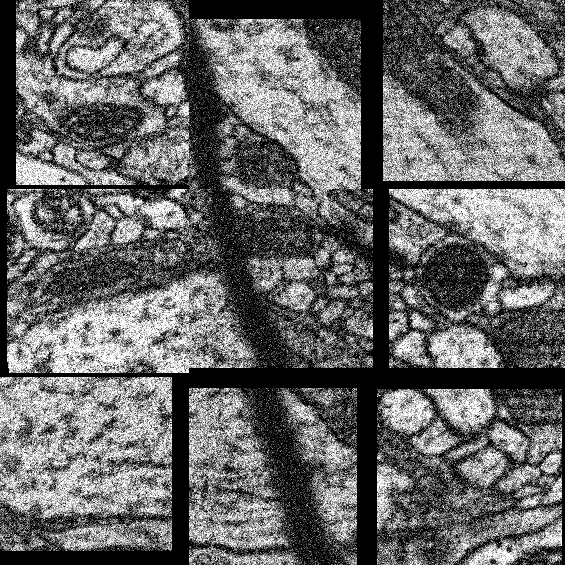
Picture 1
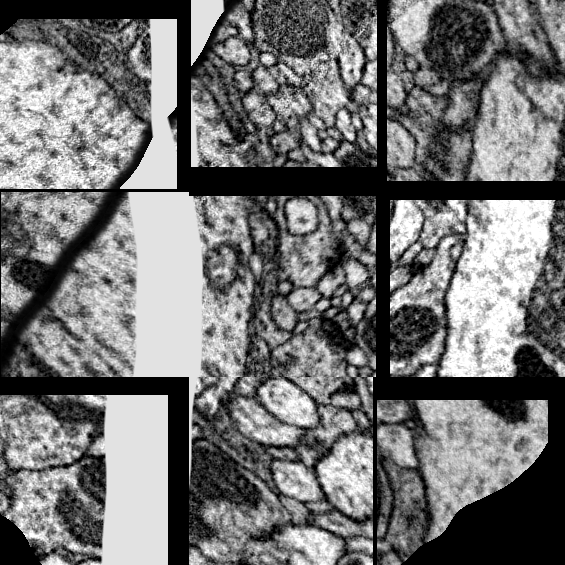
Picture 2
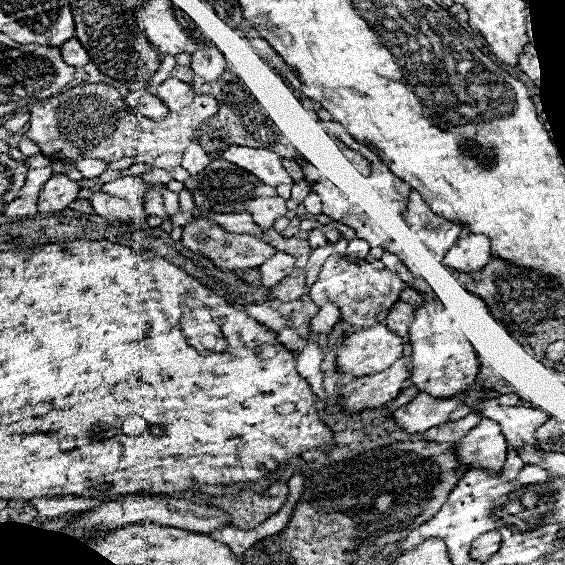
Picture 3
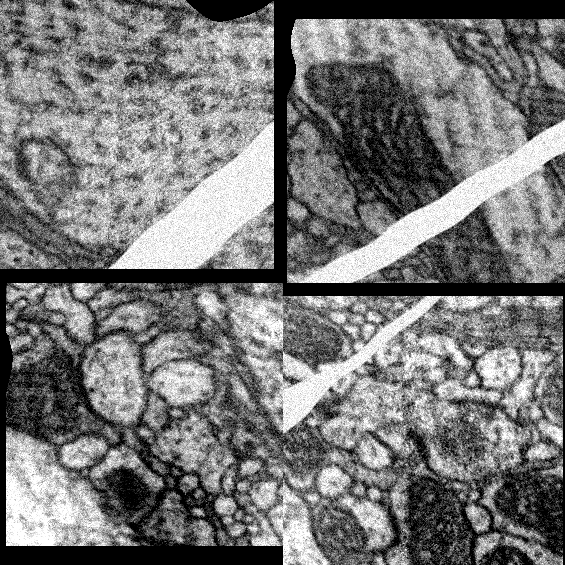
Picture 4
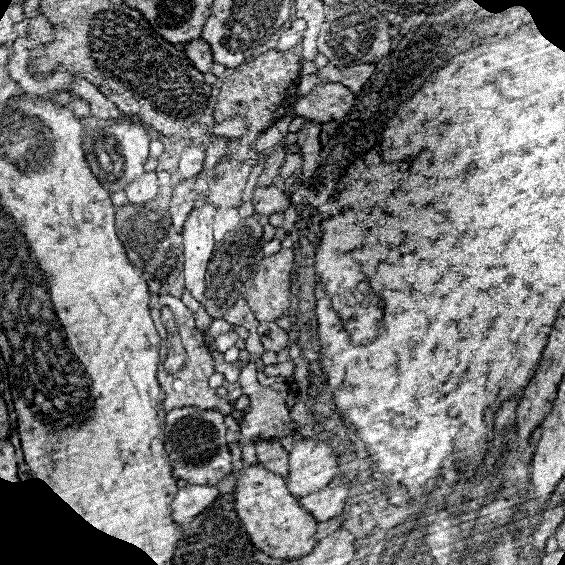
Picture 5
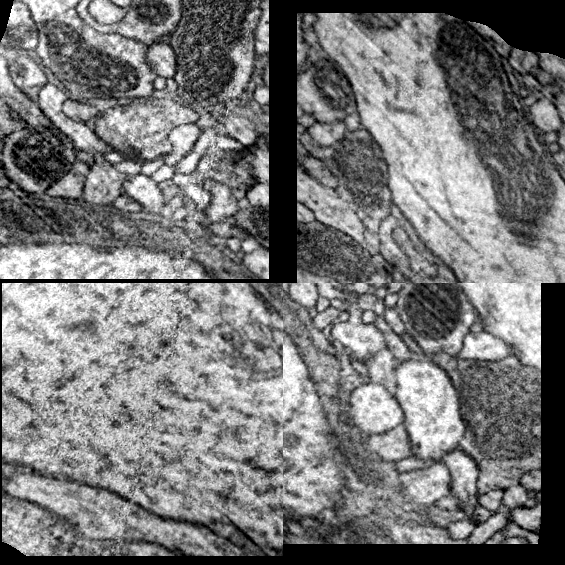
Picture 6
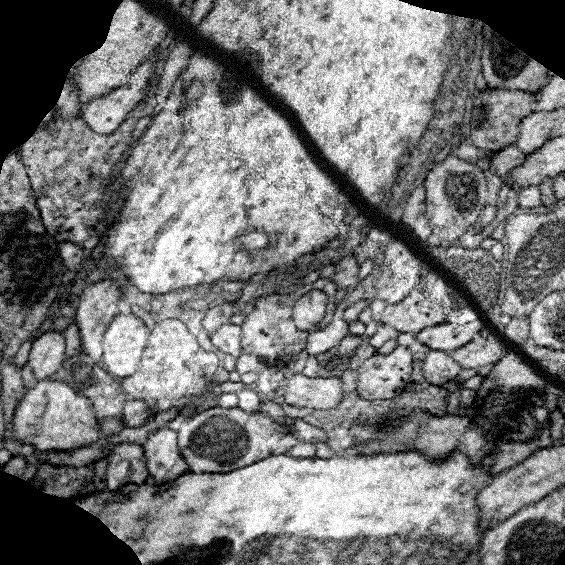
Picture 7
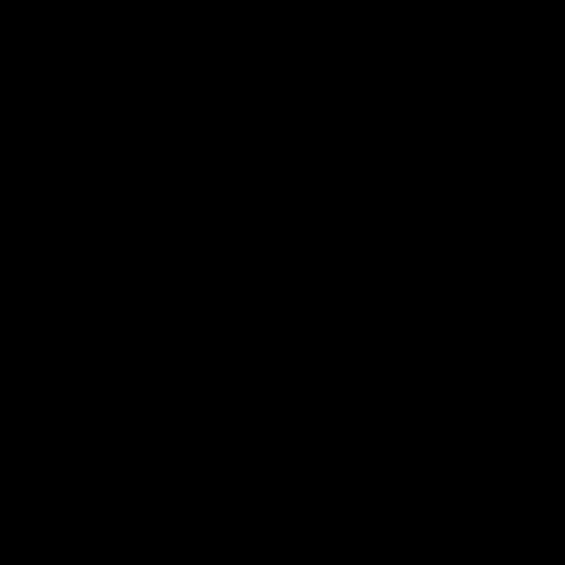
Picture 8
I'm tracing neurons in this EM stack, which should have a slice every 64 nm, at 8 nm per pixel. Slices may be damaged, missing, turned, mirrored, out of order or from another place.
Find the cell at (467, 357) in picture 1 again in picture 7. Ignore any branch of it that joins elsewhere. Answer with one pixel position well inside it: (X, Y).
(51, 415)

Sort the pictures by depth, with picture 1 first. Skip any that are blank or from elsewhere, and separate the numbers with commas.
1, 6, 5, 4, 3, 2, 7

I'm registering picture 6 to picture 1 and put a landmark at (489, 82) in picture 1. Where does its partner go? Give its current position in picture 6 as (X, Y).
(557, 163)

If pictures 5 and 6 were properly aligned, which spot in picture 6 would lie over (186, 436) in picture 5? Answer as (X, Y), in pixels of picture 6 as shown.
(434, 301)

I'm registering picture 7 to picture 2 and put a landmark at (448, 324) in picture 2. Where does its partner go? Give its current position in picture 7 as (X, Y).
(240, 470)

